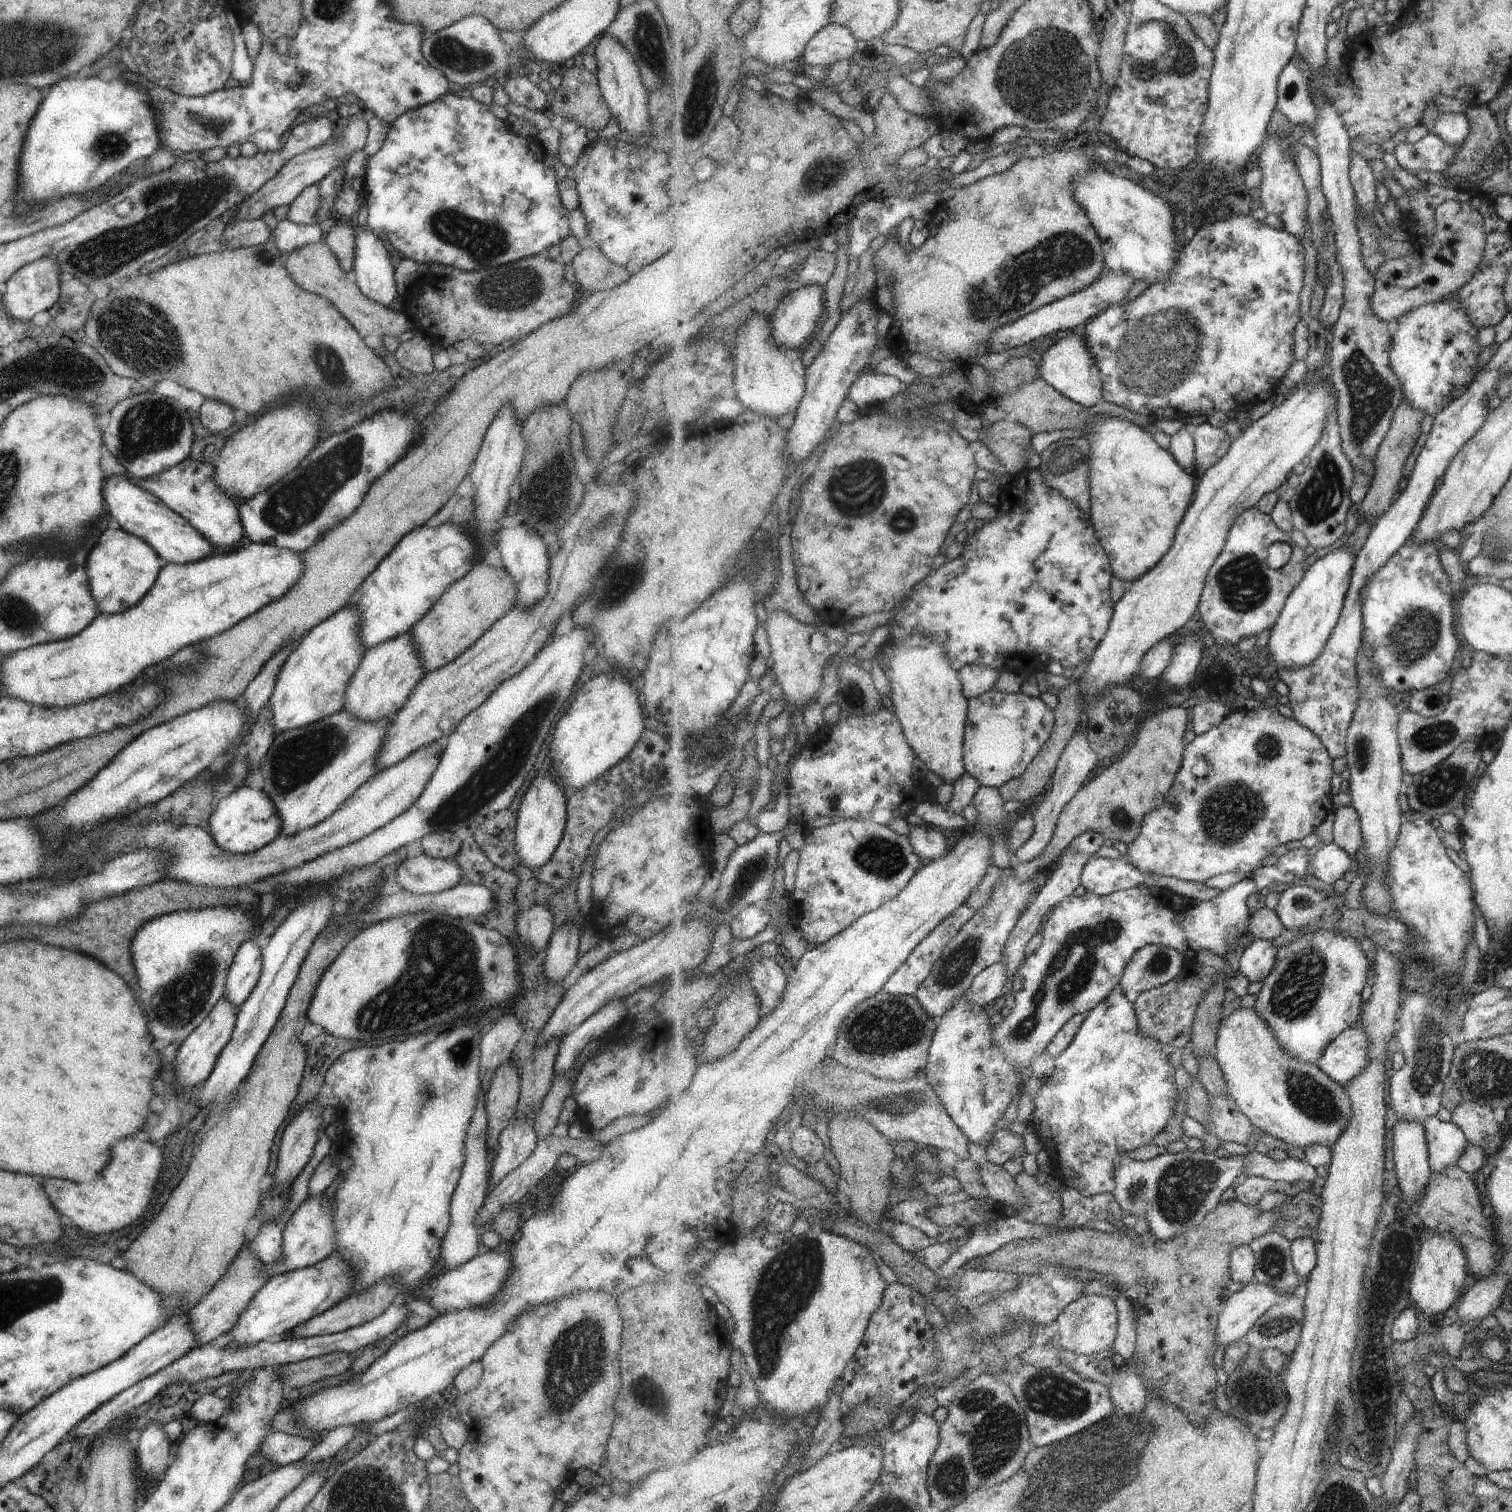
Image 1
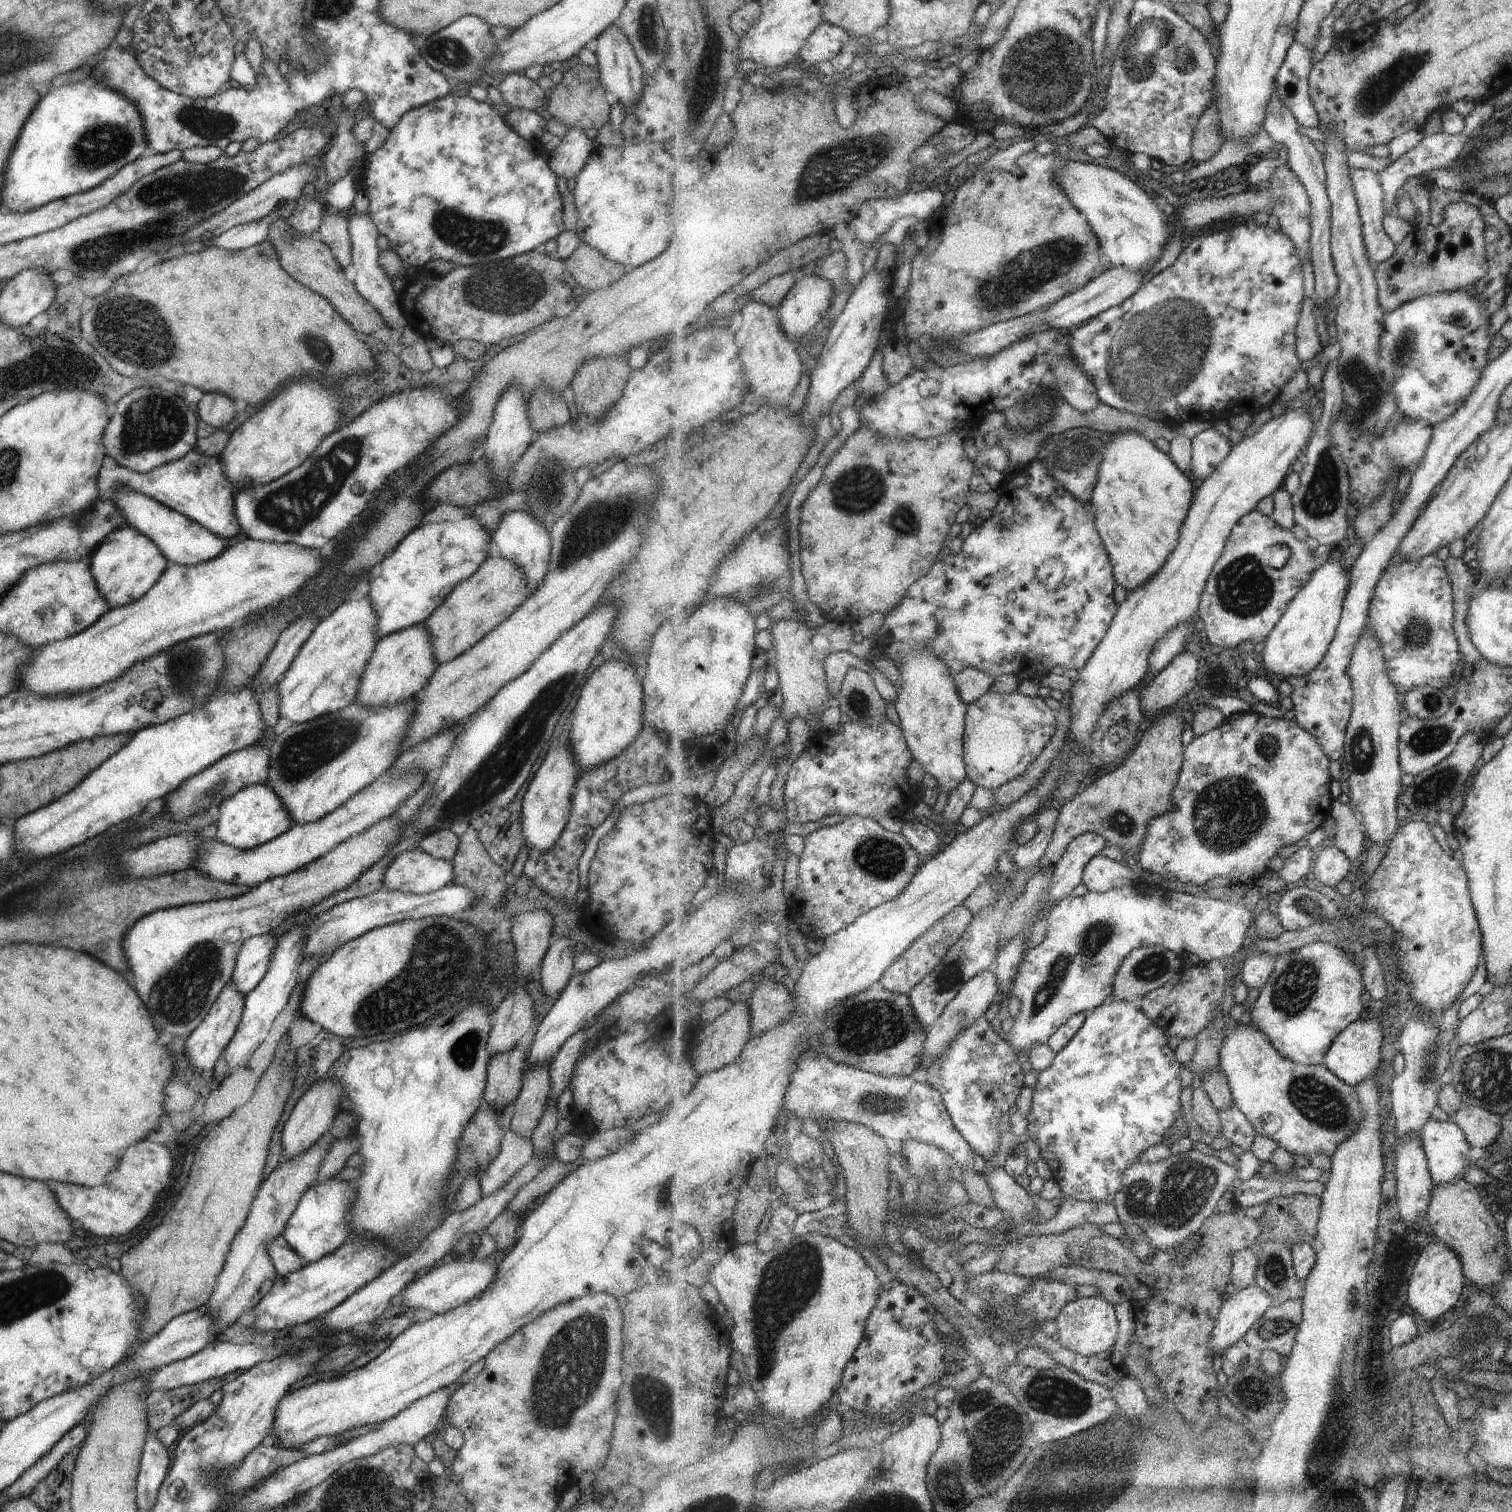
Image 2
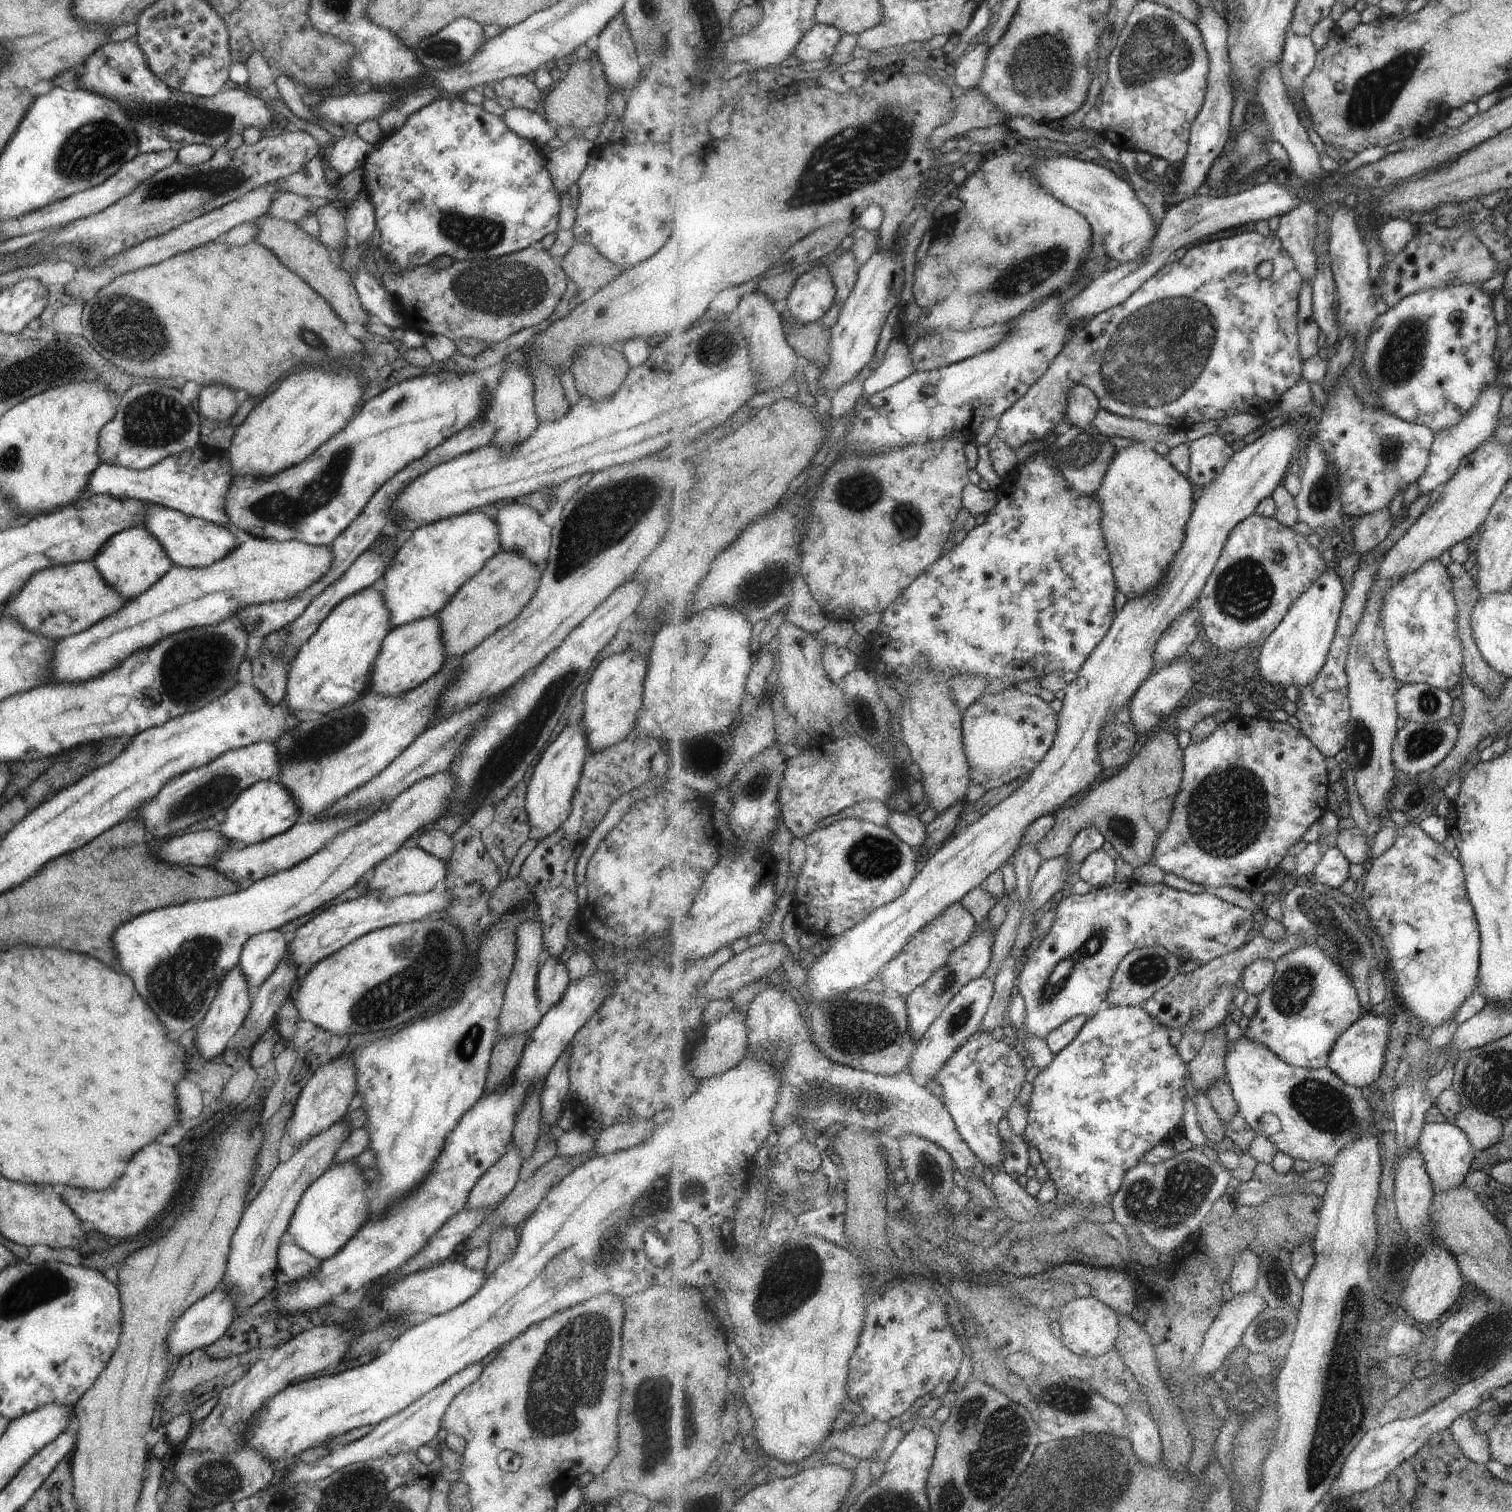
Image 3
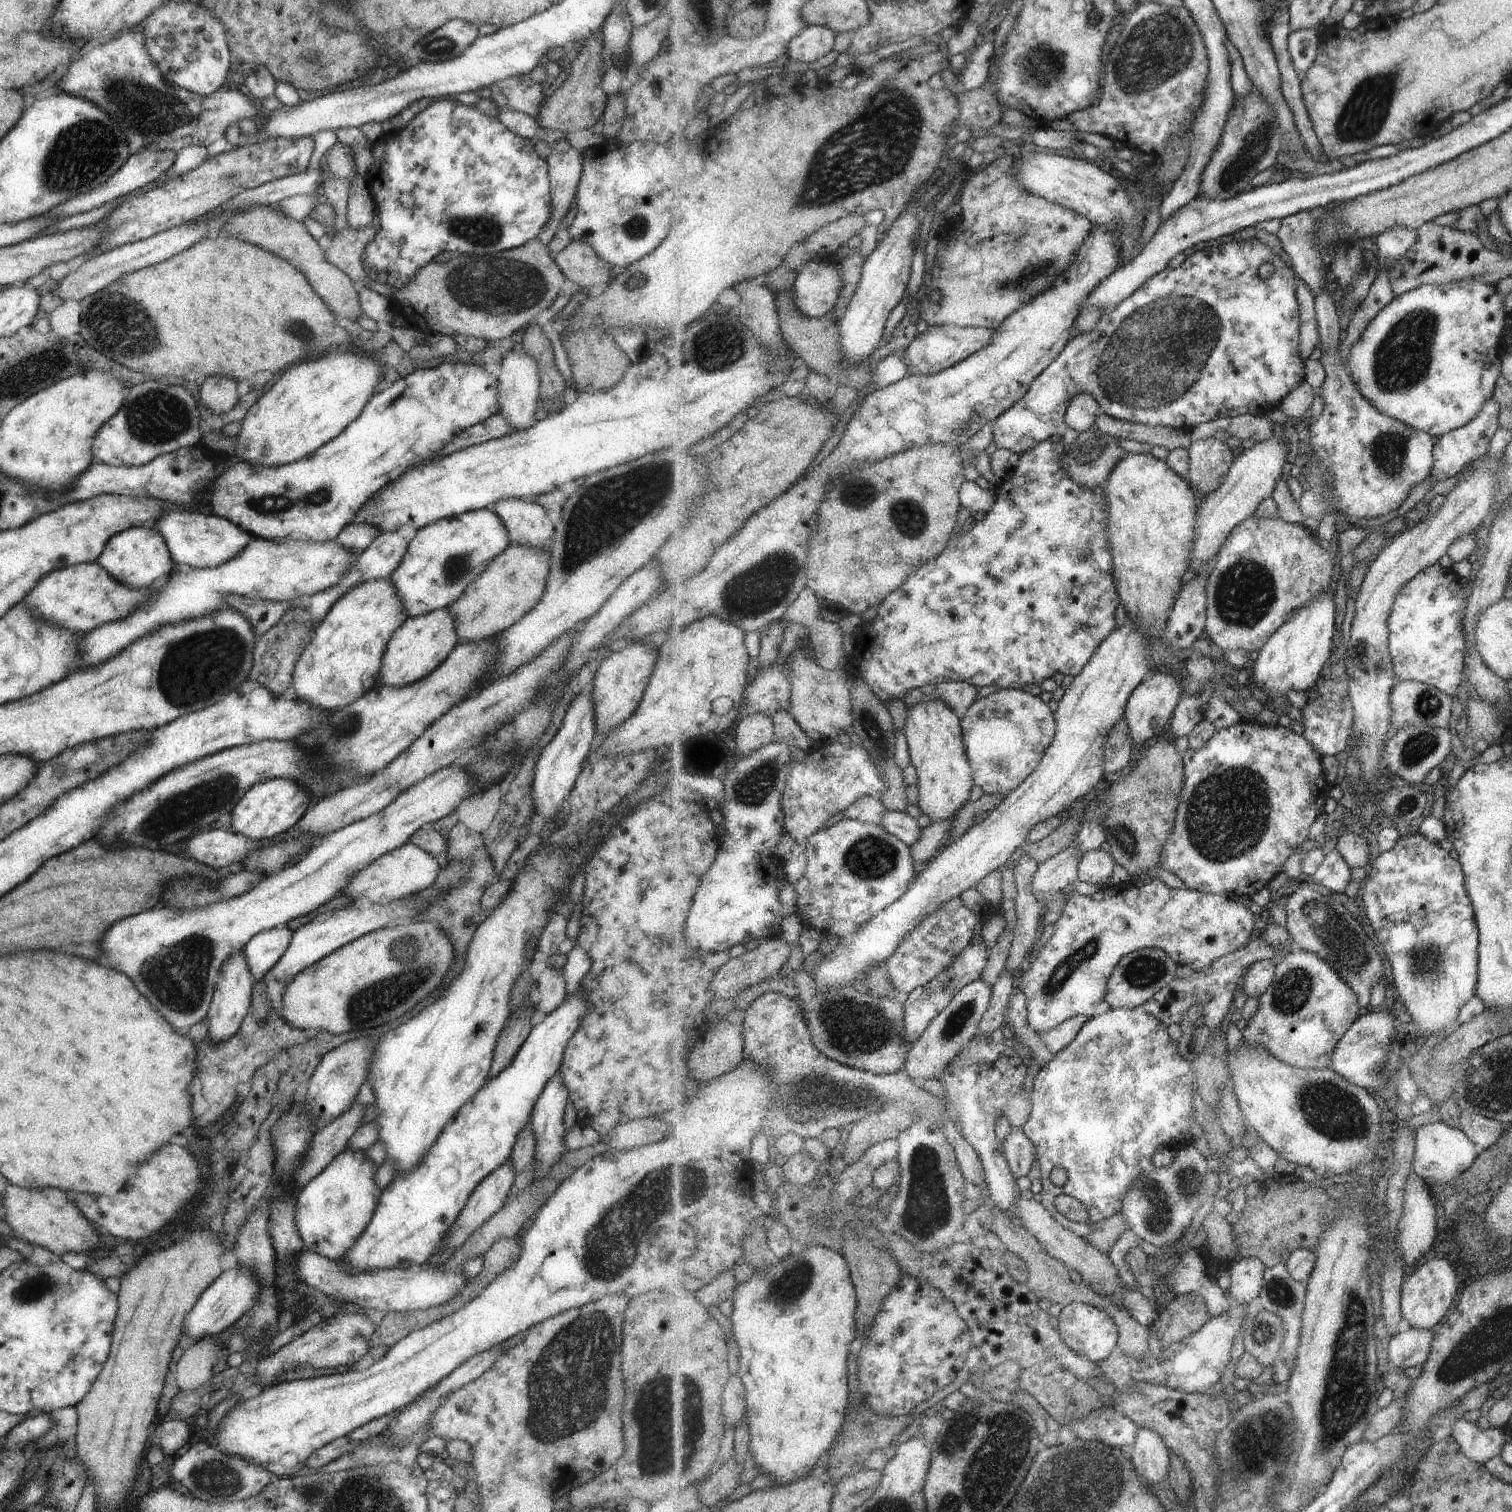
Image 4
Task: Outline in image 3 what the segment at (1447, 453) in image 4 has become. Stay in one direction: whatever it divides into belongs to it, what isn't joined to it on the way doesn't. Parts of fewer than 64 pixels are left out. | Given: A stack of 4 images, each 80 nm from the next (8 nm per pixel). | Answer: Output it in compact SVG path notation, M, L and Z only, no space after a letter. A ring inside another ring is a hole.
M1505 382L1484 387L1474 408L1464 415L1463 420L1457 426L1436 432L1430 466L1426 470L1426 474L1417 482L1422 495L1429 494L1434 488L1440 488L1441 484L1446 485L1455 476L1463 459L1480 444L1491 439L1498 426L1498 408L1502 397L1501 385L1505 385Z

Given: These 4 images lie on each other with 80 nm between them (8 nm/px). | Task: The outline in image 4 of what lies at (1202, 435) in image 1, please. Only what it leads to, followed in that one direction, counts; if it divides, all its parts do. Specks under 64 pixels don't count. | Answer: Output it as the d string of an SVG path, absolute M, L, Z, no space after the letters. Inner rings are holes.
M1217 439L1194 442L1189 448L1188 482L1193 490L1205 496L1217 492L1225 482L1233 461L1233 450Z

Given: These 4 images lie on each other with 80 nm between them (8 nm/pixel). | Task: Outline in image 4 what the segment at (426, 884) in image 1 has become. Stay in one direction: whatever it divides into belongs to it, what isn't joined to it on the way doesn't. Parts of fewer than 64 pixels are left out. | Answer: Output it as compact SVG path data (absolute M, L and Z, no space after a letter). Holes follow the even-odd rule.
M403 843L358 870L339 894L349 897L351 902L369 896L373 903L388 903L391 899L402 899L422 891L436 879L439 871L439 864L432 854L421 850L413 843Z

